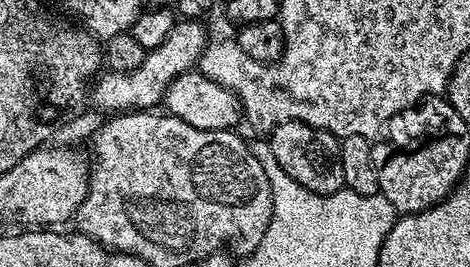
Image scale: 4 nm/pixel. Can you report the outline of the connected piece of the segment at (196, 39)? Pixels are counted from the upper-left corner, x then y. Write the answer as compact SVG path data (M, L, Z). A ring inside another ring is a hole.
M182 18L174 29L160 42L160 46L149 49L146 57L131 72L106 70L93 81L92 104L106 114L121 114L131 110L150 110L163 103L166 88L180 74L191 71L202 56L208 43L208 35L194 18Z

